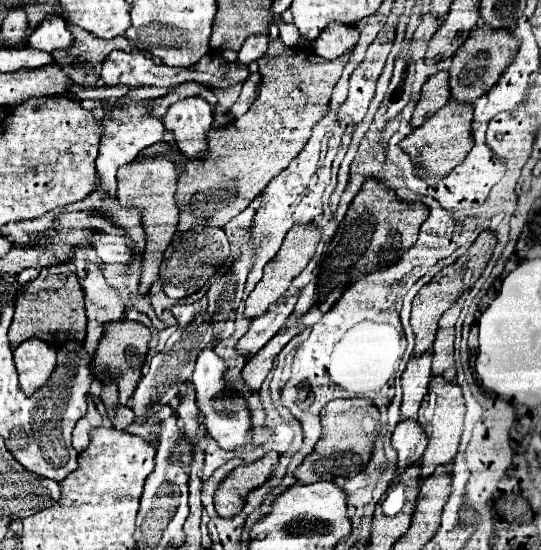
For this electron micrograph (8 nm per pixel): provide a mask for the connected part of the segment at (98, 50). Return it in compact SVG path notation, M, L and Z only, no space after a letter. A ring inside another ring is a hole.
M69 27L75 35L73 47L63 55L63 51L55 51L53 59L57 65L61 65L61 71L73 79L77 85L83 87L95 87L99 81L99 71L103 67L103 59L109 55L109 51L123 49L131 51L131 43L125 37L115 37L111 41L101 41L95 35L89 35L81 27Z

